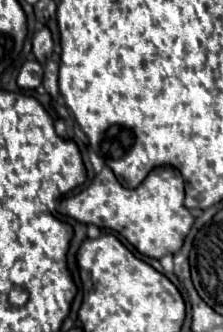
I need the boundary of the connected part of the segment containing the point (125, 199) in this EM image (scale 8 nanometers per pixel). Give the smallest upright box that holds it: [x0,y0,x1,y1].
[57,168,193,260]

